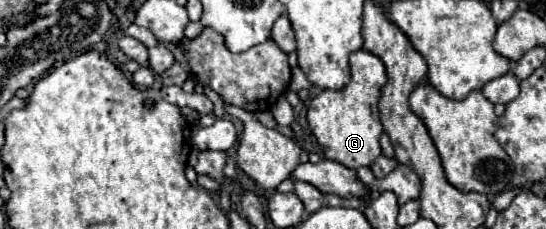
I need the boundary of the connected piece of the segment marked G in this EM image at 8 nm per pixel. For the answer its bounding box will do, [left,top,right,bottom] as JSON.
[307,49,387,171]

